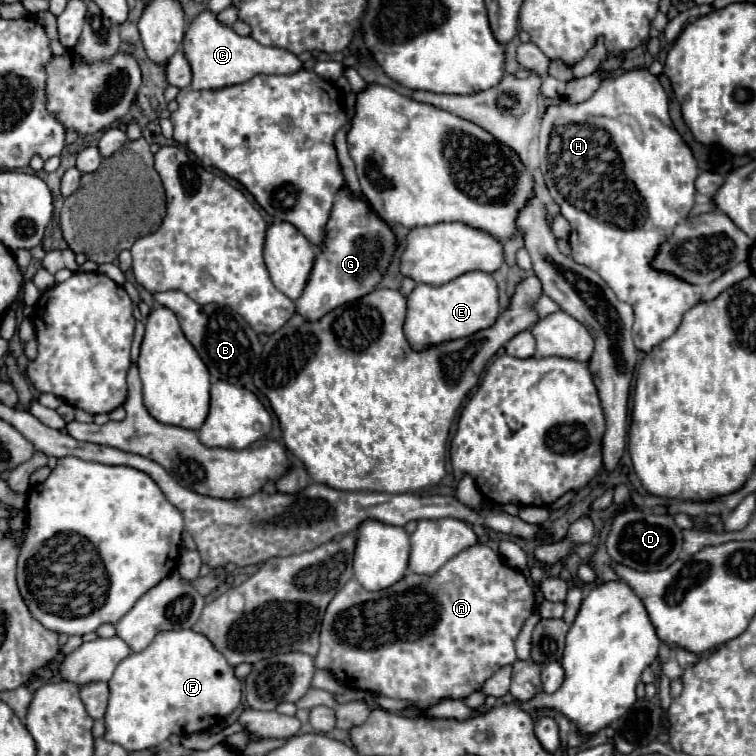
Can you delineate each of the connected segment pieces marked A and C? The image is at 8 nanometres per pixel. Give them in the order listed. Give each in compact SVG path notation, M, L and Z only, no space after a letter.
M474 544L466 550L462 550L460 554L456 554L454 558L450 558L434 576L424 576L424 574L414 574L414 572L408 572L398 584L386 588L386 590L378 590L378 592L368 592L368 590L362 590L362 586L356 582L356 580L350 580L334 598L332 602L328 604L326 608L326 614L322 618L322 626L320 626L320 650L314 658L314 666L316 668L322 668L322 670L328 670L336 676L338 682L342 682L344 686L348 688L360 688L360 690L368 690L368 692L374 692L374 694L382 694L382 696L388 696L388 698L396 698L396 700L408 700L410 706L408 710L418 710L418 712L424 712L428 708L432 708L434 704L442 702L442 700L464 700L468 698L472 692L480 692L482 690L482 684L496 672L500 670L502 666L512 666L516 662L516 652L514 652L514 640L524 624L524 620L530 616L532 612L532 606L534 606L534 590L532 586L526 582L526 578L512 570L504 558L494 552L490 546L486 544Z
M204 10L188 28L184 36L184 52L192 66L192 90L220 90L226 86L242 84L256 74L296 74L302 70L302 60L282 48L262 46L254 38L238 36L232 28L218 24L216 14Z

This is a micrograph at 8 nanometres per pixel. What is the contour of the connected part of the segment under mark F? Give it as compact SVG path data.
M194 630L160 632L146 650L136 654L132 652L116 666L108 688L110 700L104 714L104 740L120 744L126 752L154 748L162 740L168 740L170 734L190 734L208 730L218 720L234 712L242 698L242 686L240 680L234 676L234 668L226 664L226 658L220 652L214 652L214 648L210 648L210 640L206 640L206 636Z

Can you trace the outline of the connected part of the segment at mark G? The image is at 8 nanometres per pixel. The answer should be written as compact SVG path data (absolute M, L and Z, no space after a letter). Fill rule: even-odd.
M346 188L340 190L326 226L326 248L318 252L310 280L296 300L296 312L314 322L334 308L366 296L382 280L394 250L396 238L388 224L366 202L352 196Z

